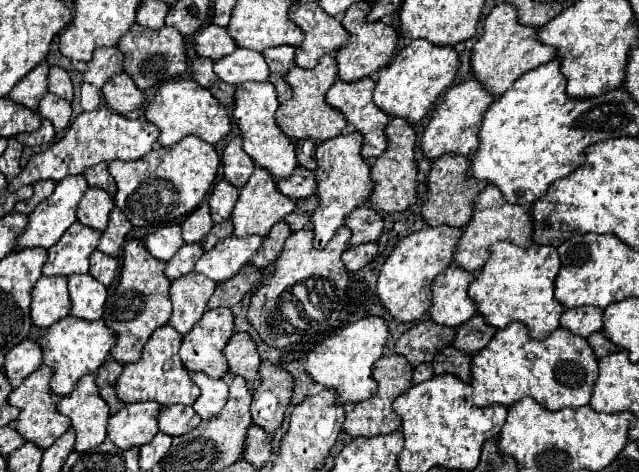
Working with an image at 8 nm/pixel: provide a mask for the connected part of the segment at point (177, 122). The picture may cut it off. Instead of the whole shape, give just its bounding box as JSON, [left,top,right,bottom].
[144,78,230,146]

